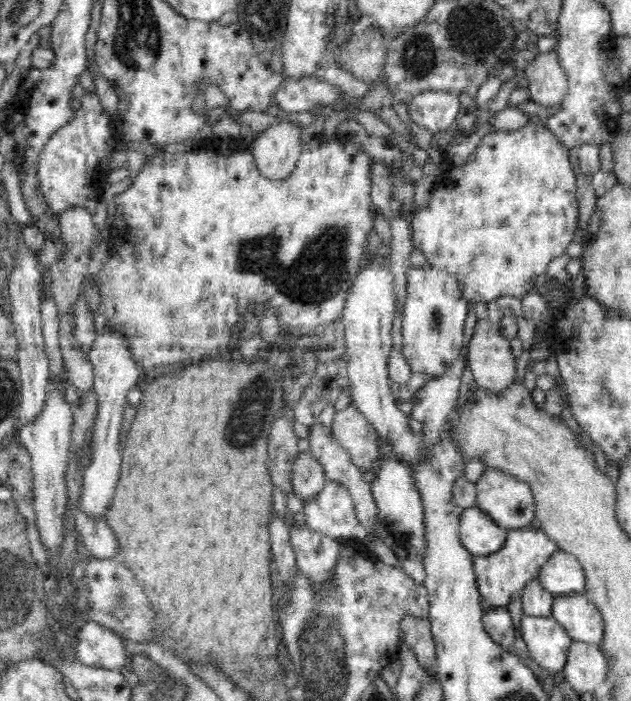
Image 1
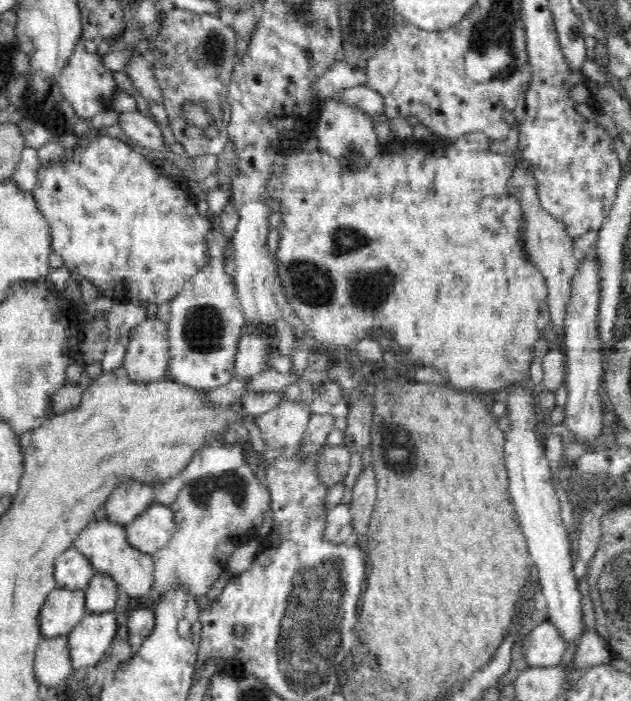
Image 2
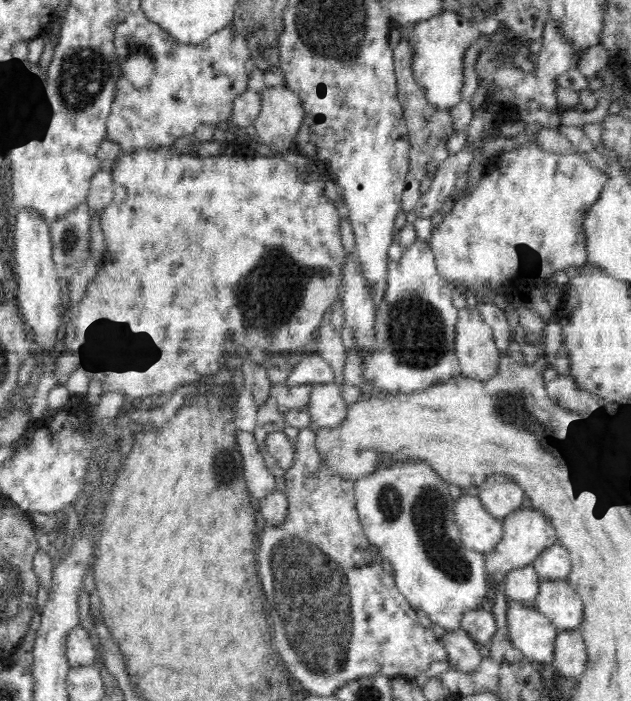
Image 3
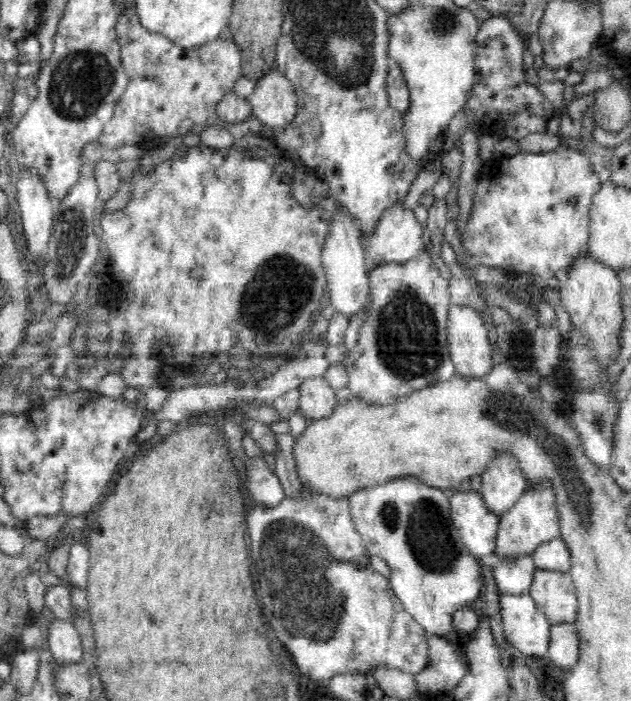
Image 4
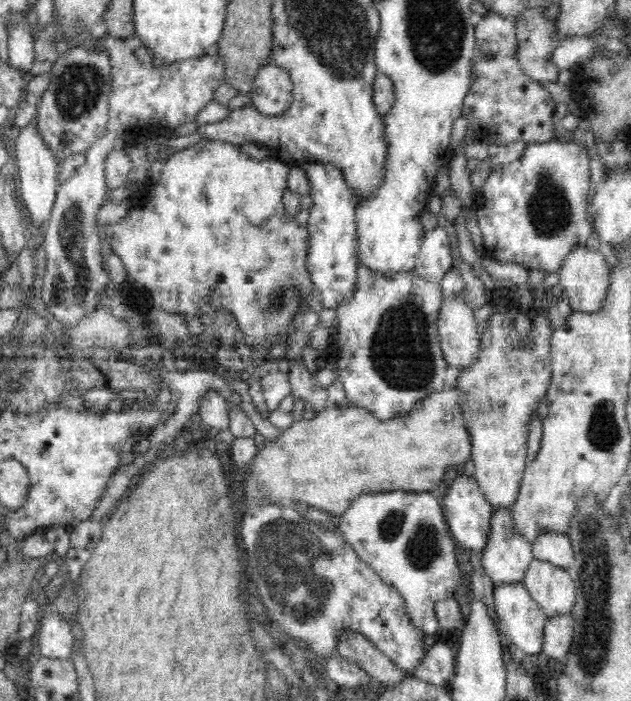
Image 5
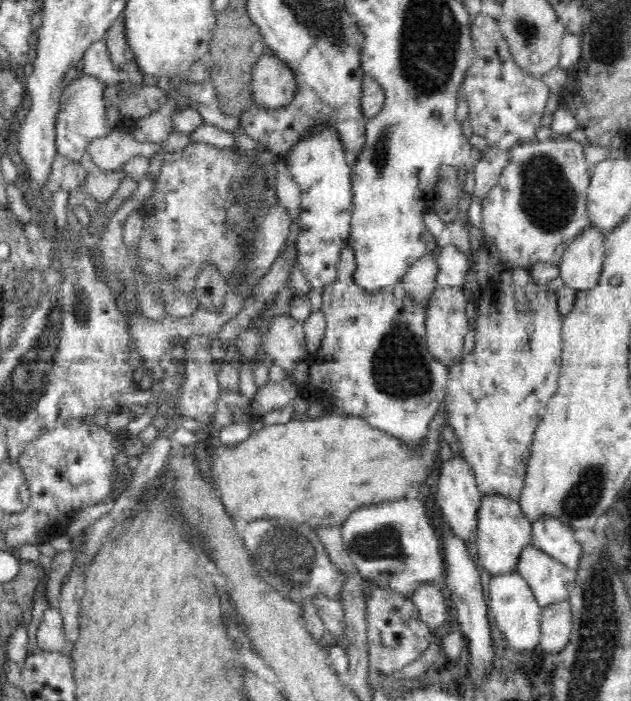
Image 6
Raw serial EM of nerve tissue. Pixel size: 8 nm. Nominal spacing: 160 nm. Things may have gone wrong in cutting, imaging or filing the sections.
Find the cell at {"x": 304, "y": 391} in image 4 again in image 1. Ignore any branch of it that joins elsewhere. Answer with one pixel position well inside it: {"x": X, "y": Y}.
{"x": 350, "y": 427}

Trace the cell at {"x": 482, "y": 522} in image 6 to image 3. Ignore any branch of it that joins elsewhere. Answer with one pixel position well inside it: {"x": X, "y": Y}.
{"x": 522, "y": 586}

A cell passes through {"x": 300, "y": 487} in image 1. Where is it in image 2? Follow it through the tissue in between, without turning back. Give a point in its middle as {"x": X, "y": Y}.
{"x": 332, "y": 462}

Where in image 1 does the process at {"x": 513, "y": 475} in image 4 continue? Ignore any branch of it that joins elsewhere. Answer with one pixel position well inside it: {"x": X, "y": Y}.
{"x": 509, "y": 502}

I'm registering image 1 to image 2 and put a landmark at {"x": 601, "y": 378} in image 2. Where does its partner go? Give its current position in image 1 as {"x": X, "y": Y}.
{"x": 29, "y": 378}

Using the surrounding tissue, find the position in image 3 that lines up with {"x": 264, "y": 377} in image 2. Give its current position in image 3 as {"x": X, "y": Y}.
{"x": 366, "y": 377}

